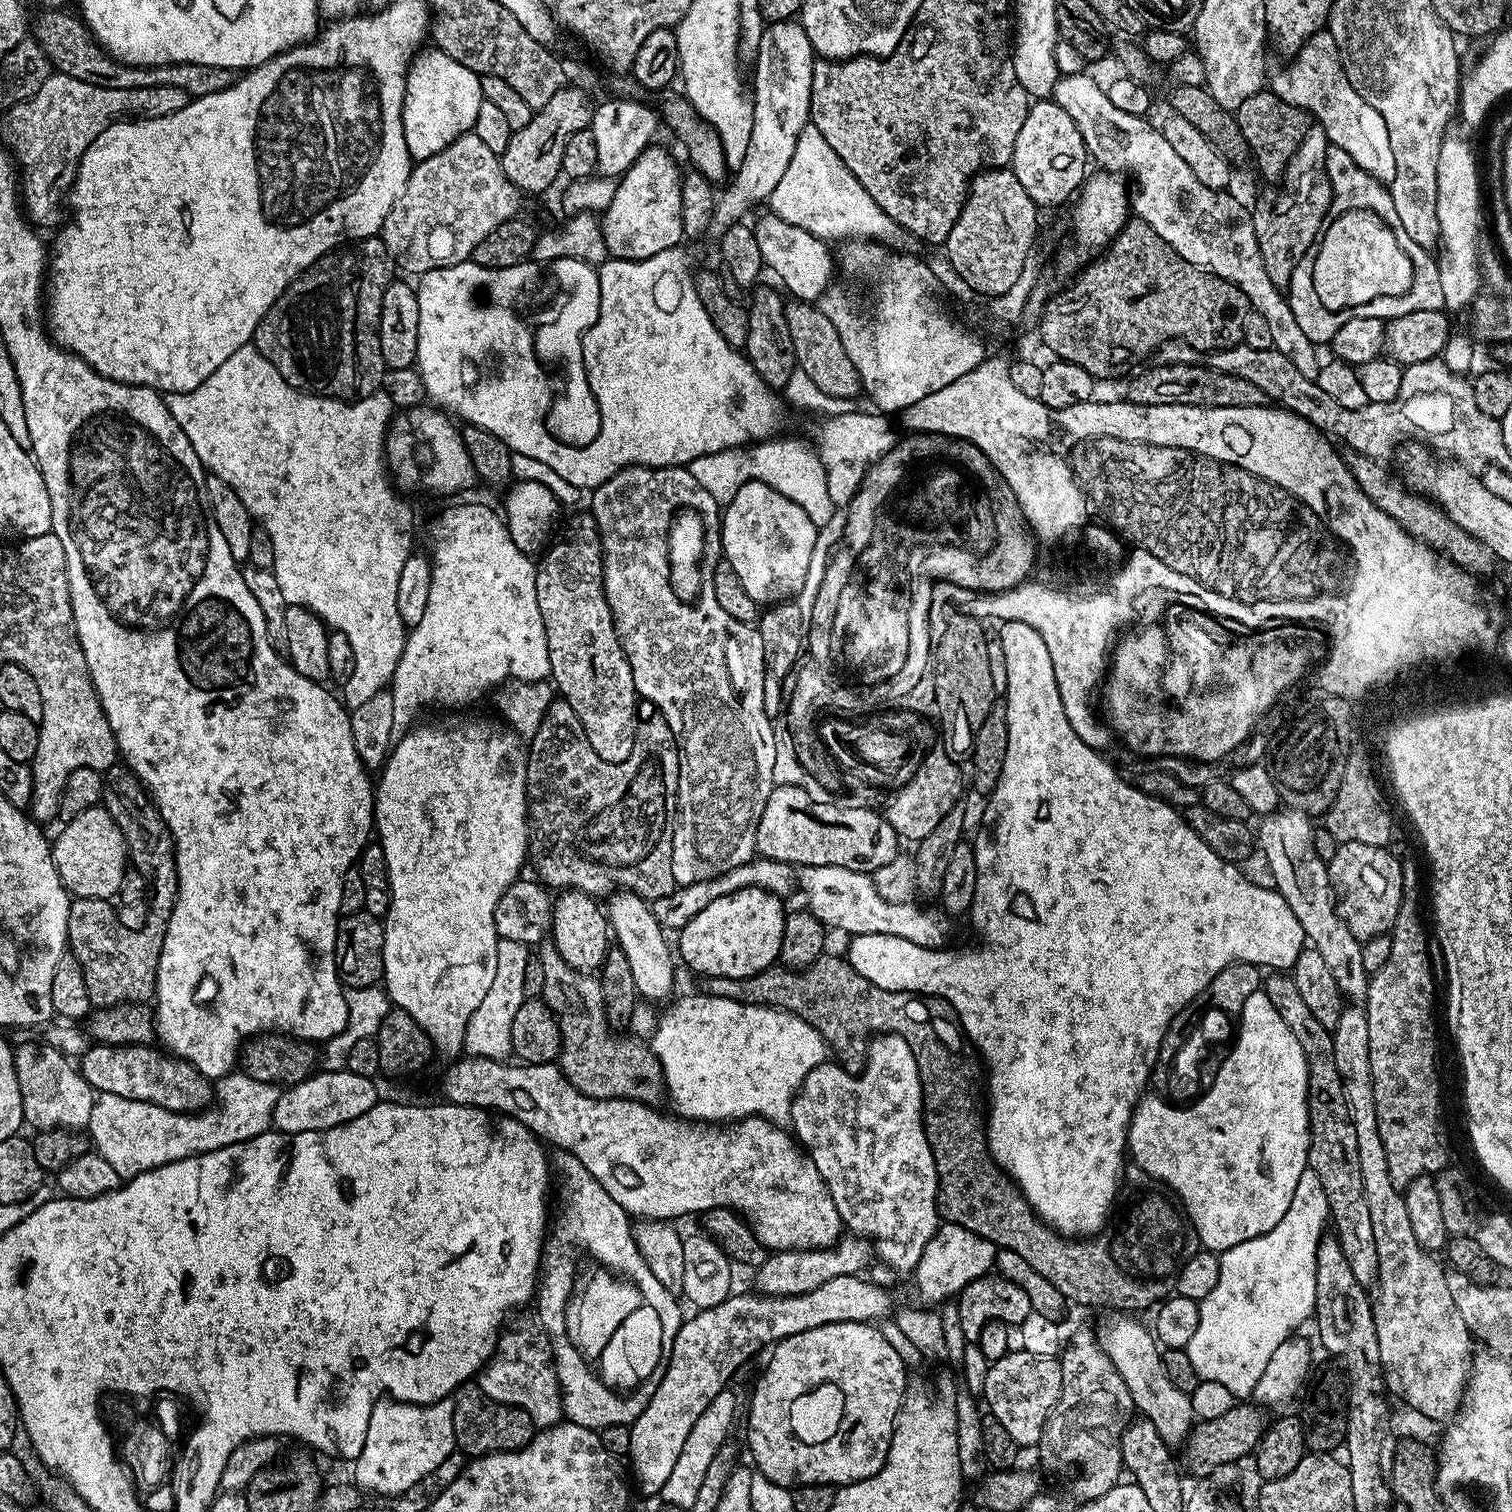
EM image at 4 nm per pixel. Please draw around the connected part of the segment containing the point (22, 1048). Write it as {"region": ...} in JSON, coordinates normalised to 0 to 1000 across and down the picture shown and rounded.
{"region":[[[17,690],[12,692],[9,698],[12,718],[15,723],[15,734],[19,744],[21,743],[24,747],[58,747],[62,720],[56,716],[50,704],[43,698],[36,692]]]}

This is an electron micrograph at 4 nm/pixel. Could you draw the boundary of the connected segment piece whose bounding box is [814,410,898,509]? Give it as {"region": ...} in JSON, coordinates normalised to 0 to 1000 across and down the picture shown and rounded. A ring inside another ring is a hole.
{"region":[[[564,271],[556,275],[549,275],[544,278],[542,286],[538,290],[538,296],[546,311],[546,319],[549,321],[549,332],[551,337],[560,336],[565,327],[569,323],[571,314],[582,302],[585,302],[594,290],[594,286],[585,275],[577,272]]]}

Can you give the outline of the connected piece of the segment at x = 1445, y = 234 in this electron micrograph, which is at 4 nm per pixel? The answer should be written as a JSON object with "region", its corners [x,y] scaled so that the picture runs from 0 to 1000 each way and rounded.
{"region":[[[958,89],[951,99],[951,134],[950,146],[952,152],[952,163],[955,164],[951,174],[955,204],[960,208],[973,203],[979,192],[980,179],[978,176],[979,135],[980,138],[980,114],[976,112],[976,103],[966,90]]]}

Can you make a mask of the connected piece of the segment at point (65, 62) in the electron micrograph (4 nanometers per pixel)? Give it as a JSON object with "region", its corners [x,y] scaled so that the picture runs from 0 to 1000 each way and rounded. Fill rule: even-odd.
{"region":[[[28,6],[25,13],[21,17],[22,26],[26,28],[28,34],[35,42],[37,48],[60,56],[69,57],[71,59],[93,59],[94,57],[118,57],[124,60],[125,64],[142,62],[151,59],[156,56],[157,47],[154,45],[137,44],[134,42],[106,42],[104,44],[90,44],[76,40],[62,25],[55,13],[46,10],[42,6]]]}

